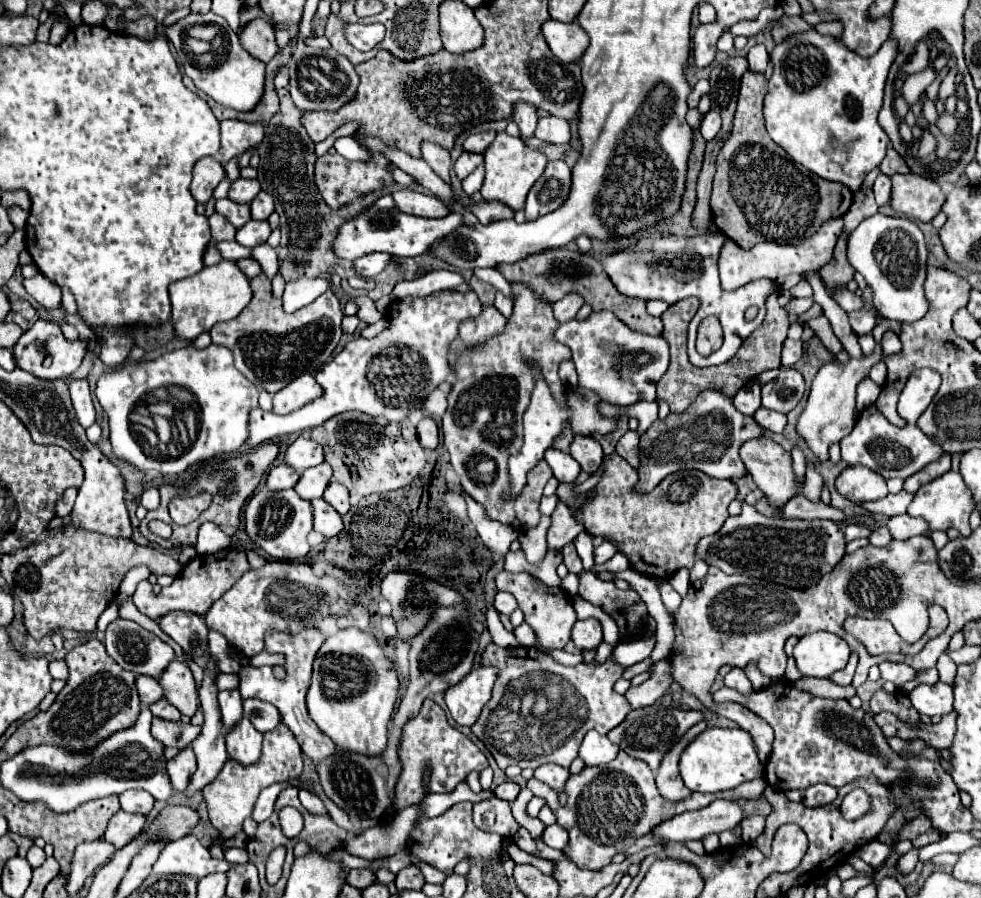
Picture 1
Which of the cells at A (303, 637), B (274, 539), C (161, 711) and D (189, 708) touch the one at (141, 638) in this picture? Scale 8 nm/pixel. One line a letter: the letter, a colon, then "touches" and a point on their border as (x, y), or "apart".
A: apart
B: apart
C: apart
D: touches (166, 668)

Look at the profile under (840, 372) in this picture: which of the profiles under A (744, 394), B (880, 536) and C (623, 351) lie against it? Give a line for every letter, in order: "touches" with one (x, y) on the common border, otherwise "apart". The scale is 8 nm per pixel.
A: apart
B: apart
C: apart

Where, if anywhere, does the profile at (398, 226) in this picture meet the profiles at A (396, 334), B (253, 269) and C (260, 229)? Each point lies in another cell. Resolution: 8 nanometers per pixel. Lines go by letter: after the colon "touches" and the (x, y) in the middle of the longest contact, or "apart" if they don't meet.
A: apart
B: apart
C: apart

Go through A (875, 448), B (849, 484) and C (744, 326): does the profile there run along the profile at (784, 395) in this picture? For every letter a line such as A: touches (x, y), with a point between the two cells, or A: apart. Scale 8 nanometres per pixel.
A: apart
B: apart
C: apart

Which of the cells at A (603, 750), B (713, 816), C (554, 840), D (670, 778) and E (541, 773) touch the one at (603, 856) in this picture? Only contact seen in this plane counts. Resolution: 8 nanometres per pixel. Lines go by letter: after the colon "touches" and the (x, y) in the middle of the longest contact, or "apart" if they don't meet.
A: touches (606, 762)
B: touches (695, 809)
C: touches (567, 833)
D: touches (664, 796)
E: touches (552, 786)

